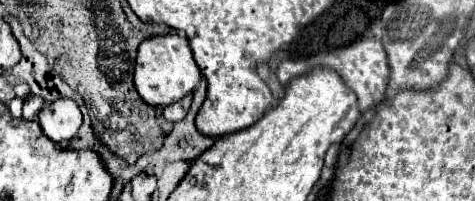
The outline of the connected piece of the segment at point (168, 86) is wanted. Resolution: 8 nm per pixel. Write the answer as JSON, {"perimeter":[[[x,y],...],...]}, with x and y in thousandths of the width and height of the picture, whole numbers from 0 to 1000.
{"perimeter":[[[362,164],[362,174],[333,174],[307,194],[291,234],[286,343],[282,343],[282,423],[295,483],[324,532],[349,532],[354,512],[371,512],[396,463],[408,463],[425,393],[425,363],[404,284],[404,244],[392,184]]]}

